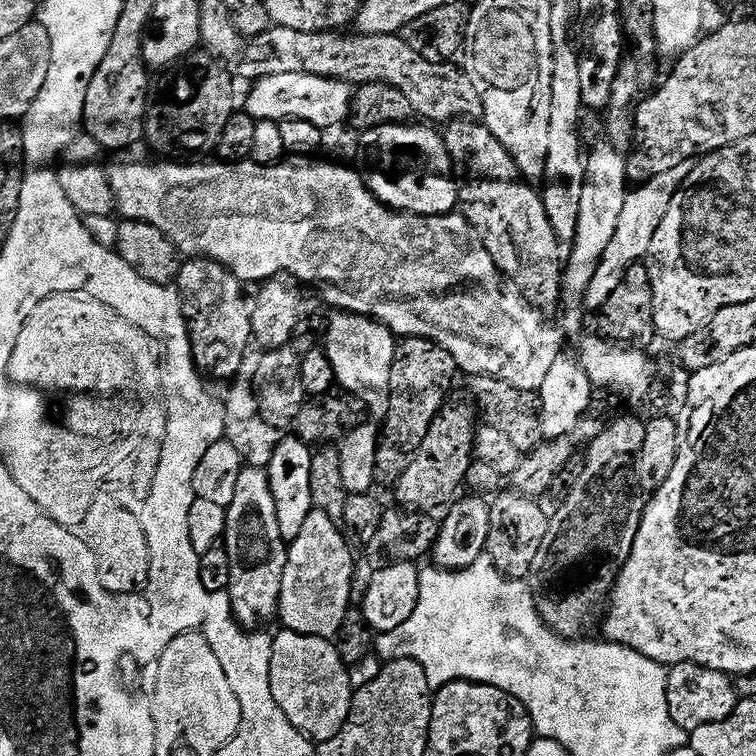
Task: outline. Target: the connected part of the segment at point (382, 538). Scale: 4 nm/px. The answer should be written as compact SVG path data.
M392 510L385 511L378 530L368 539L362 551L355 557L352 569L352 599L363 601L370 582L374 582L374 574L378 570L386 570L392 564L401 562L419 561L419 556L426 557L433 551L436 539L439 536L441 521L425 514L420 510L405 511L405 516L399 516Z

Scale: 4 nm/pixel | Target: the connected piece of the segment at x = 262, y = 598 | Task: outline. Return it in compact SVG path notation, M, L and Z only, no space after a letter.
M241 467L238 490L234 490L234 502L230 502L226 511L228 517L222 543L230 554L230 586L227 594L232 603L232 614L241 628L256 630L277 619L282 574L288 561L288 544L280 537L276 525L274 494L270 490L268 473L263 467Z

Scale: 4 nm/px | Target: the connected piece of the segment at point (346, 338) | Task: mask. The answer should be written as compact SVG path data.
M346 311L336 314L336 317L326 324L326 332L327 328L326 351L333 366L335 383L343 391L361 397L365 405L372 406L376 396L383 397L390 389L390 374L396 357L397 337L371 316L357 316Z

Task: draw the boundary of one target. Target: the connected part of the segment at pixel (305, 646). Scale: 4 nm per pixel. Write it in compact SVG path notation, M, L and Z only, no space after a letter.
M280 630L272 636L272 653L270 654L270 690L274 694L274 702L286 714L289 724L293 724L299 732L316 742L323 742L334 738L338 730L346 722L352 705L352 693L354 683L349 665L338 654L335 643L332 640L323 640L317 636L307 636L297 632Z

